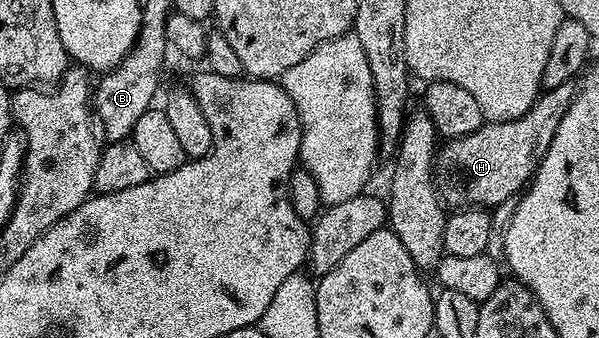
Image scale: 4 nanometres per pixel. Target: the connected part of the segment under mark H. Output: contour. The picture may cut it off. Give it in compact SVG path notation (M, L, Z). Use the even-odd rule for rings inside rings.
M573 82L555 86L542 91L530 111L519 118L502 124L484 123L479 130L475 130L471 134L454 140L445 140L435 157L435 179L442 201L453 210L463 208L494 210L501 204L510 203L532 181L533 173L537 171L539 157L551 146L551 138L555 138L555 130L559 126L563 114L567 114L573 97L577 95L578 91L578 85Z

